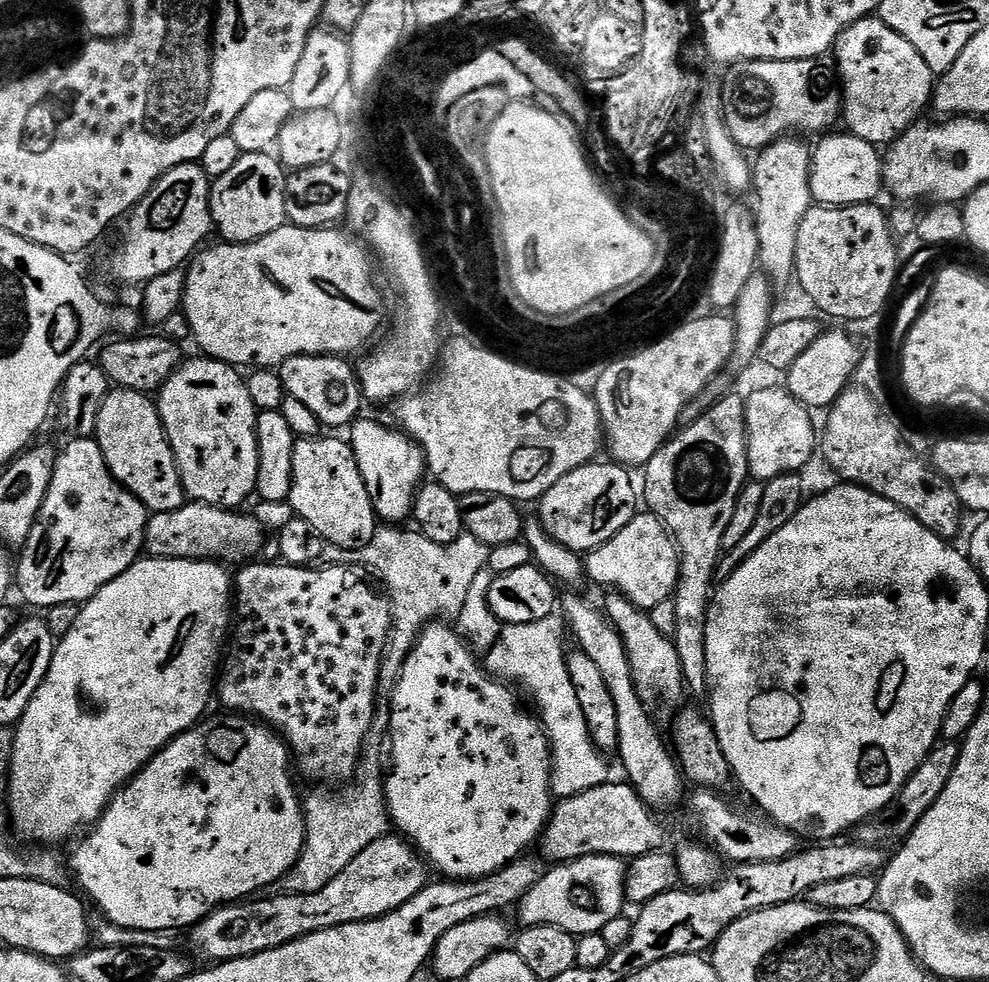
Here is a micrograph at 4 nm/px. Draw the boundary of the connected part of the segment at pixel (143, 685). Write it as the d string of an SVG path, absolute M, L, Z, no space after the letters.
M140 558L137 559L135 564L129 566L129 568L122 574L118 574L118 578L114 578L106 586L102 586L102 590L98 590L98 594L94 594L90 599L84 601L80 613L78 614L78 622L74 622L74 630L70 630L70 634L59 637L56 653L52 655L52 661L50 662L50 670L46 674L46 678L42 682L42 686L38 686L38 690L34 694L34 698L30 698L30 706L26 706L26 710L22 714L22 718L15 725L14 731L16 731L16 737L12 740L12 765L8 768L8 792L10 798L7 799L8 816L10 817L10 824L13 829L16 828L24 836L33 836L33 841L39 842L44 846L56 846L52 844L60 844L63 840L68 840L75 834L79 828L87 829L89 826L96 823L100 819L100 815L107 808L109 800L144 767L145 764L149 764L160 751L165 748L175 736L180 735L181 732L188 731L189 728L196 727L201 723L204 711L208 708L208 703L213 703L214 689L218 683L218 669L222 664L222 653L226 648L226 641L230 636L230 621L234 616L234 580L228 572L223 563L214 560L158 560L155 558Z

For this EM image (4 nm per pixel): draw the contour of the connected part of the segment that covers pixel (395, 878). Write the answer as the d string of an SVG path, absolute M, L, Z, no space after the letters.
M385 834L370 842L370 846L366 846L366 850L362 850L362 854L358 854L358 858L354 858L354 862L350 862L350 866L346 866L346 870L342 870L342 874L338 874L334 882L326 882L326 886L322 886L322 890L314 894L279 894L280 896L272 896L269 900L252 898L247 902L233 902L217 908L191 929L192 948L198 955L205 956L208 962L237 960L274 950L278 946L286 946L290 941L309 936L318 930L363 920L376 920L388 912L398 910L403 904L410 902L410 898L418 895L430 882L428 872L430 873L430 868L424 857L407 840L396 834Z

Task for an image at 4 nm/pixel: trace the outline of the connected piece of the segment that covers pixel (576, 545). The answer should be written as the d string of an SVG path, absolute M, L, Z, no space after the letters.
M603 460L584 464L566 474L540 497L538 519L550 538L572 552L587 554L604 545L636 516L640 506L638 488L623 465Z

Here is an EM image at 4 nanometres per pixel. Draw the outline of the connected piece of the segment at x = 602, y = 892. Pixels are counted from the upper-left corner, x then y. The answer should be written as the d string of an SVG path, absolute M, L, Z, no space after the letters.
M583 856L570 860L567 864L549 867L539 881L521 899L518 905L521 925L524 928L534 926L558 926L577 938L586 934L601 933L608 922L622 915L626 908L625 887L627 884L629 865L618 856Z

